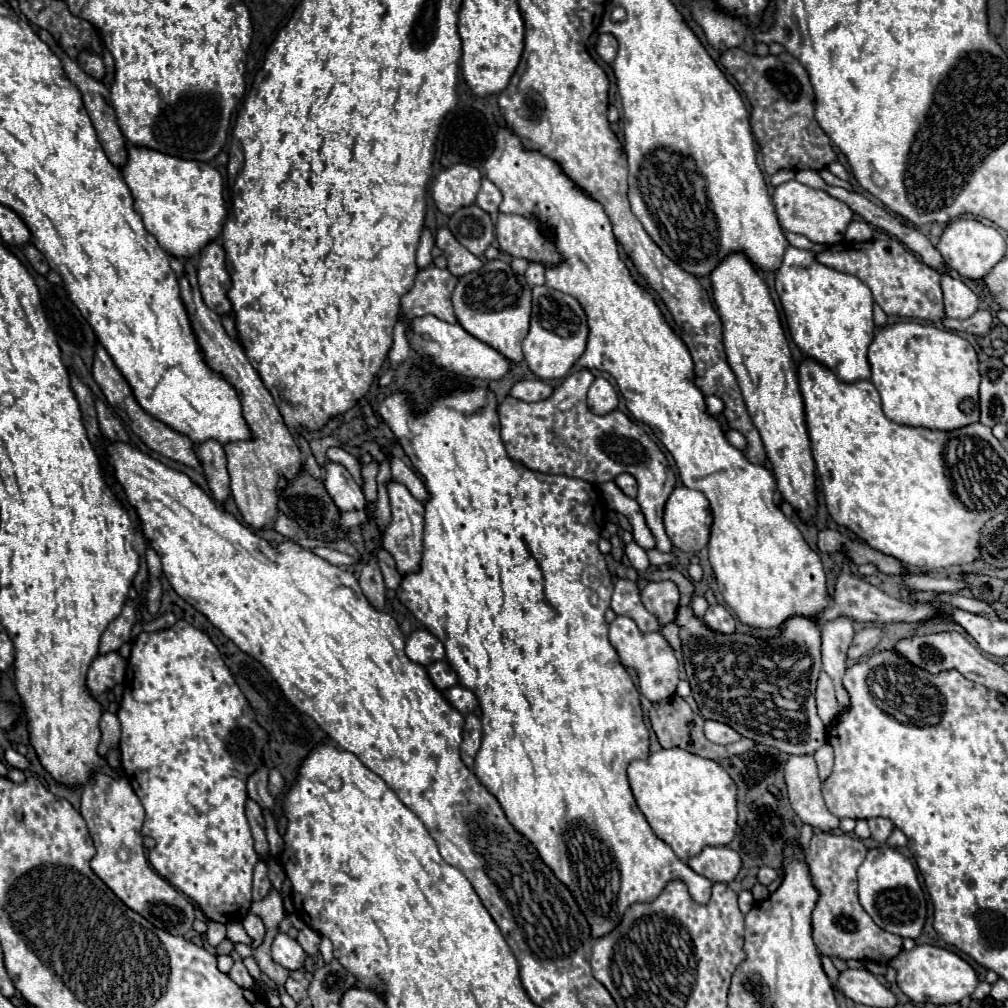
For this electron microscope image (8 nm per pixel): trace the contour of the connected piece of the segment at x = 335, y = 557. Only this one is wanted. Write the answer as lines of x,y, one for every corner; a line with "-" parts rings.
314,548
314,552
320,554
324,560
336,564
336,566
342,566
342,564
344,564
344,566
352,566
352,564
356,564
354,558
350,558
350,556
346,556
346,554
340,554
340,552
332,550
332,548

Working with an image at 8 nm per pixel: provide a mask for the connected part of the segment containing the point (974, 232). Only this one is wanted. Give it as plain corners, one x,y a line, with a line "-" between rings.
958,218
958,220
952,220
940,240
938,240
938,246
940,254
944,256
946,264
956,270
960,276
968,278
968,280
982,280
982,276
992,270
992,266
996,262
1000,262
1004,258
1004,252
1006,252
1006,244
1004,244
1004,238
1002,234
992,228
992,226
984,226
982,222
978,220
970,220
970,218

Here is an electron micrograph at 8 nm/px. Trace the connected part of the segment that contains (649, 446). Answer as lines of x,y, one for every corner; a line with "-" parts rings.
586,368
572,372
552,394
552,398
548,400
540,400
540,402
522,402
518,398
506,396
506,400
500,404
498,414
500,414
500,434
504,440
504,446
510,454
512,460
522,462
526,468
530,470
538,470
544,474
566,474
566,476
574,476
574,478
582,478
594,486
600,486
608,480
614,480
618,474
630,474
636,478
638,482
638,498
636,502
640,504
648,528
652,530
654,538
656,538
656,548
660,552
670,552
672,550
672,542
668,540
666,532
664,532
664,524
662,524
662,512
664,512
664,504
666,498
670,496
672,488
676,486
676,476
668,466
666,456
660,452
660,448
650,440
650,436
636,424
632,422
624,412
614,410
610,414
598,416
594,412
588,410
586,406
586,392
590,388
590,384
594,382
594,374

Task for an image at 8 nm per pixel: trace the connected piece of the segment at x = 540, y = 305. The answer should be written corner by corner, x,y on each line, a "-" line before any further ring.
548,286
532,288
532,320
530,332
522,342
522,350
530,370
538,378
542,380
564,378
586,350
586,338
588,338
586,314
576,298
552,290

